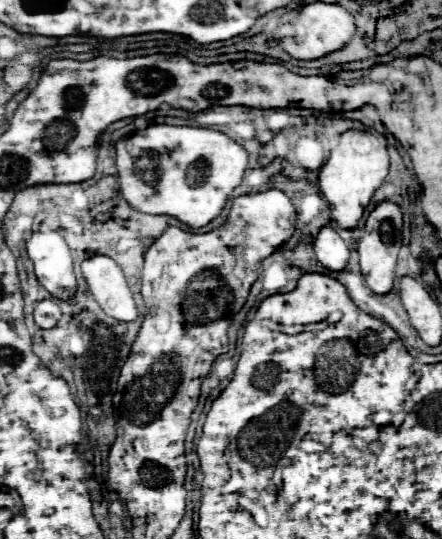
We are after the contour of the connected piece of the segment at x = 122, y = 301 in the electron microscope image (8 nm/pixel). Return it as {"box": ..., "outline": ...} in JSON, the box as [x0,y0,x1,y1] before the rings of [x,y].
{"box":[82,254,138,322],"outline":[[[98,254],[84,260],[82,274],[88,282],[90,294],[108,316],[122,322],[132,322],[138,318],[126,278],[112,258]]]}

